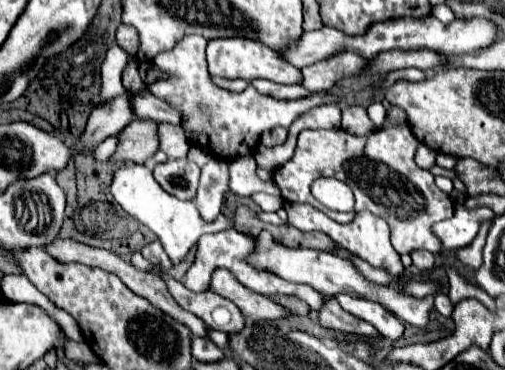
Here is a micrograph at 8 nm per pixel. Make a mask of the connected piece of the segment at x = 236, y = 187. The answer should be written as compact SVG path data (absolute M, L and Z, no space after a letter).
M245 155L243 159L231 159L229 163L229 173L231 173L231 191L237 195L253 195L257 191L269 191L267 183L263 183L255 175L257 163L253 155Z

